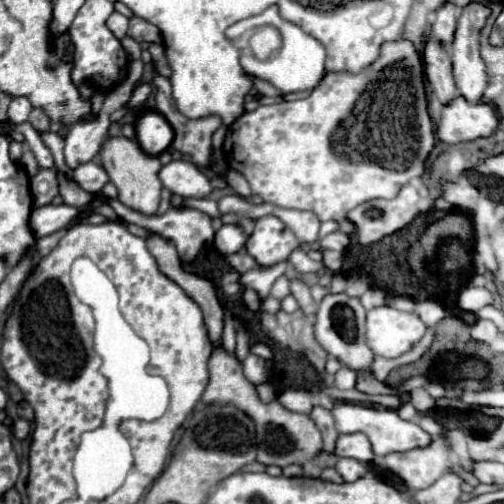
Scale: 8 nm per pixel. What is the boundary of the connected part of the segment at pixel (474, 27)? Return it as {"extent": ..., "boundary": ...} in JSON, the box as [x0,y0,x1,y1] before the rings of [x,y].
{"extent":[451,1,491,101],"boundary":[[[471,1],[469,5],[465,5],[461,9],[461,15],[457,19],[455,37],[451,43],[451,59],[453,59],[453,75],[457,81],[457,87],[467,101],[479,101],[483,97],[485,87],[487,87],[485,61],[481,59],[481,53],[479,53],[479,33],[485,27],[485,21],[489,19],[489,15],[491,15],[491,9],[487,5]]]}

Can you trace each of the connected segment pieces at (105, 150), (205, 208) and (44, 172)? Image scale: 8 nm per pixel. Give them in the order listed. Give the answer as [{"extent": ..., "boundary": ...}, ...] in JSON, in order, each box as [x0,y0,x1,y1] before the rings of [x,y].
[{"extent":[101,137,161,215],"boundary":[[[127,137],[107,139],[101,147],[101,157],[103,157],[103,167],[109,175],[109,181],[119,191],[117,199],[129,209],[135,209],[145,215],[155,215],[161,203],[161,181],[157,177],[157,171],[161,169],[159,159],[155,155],[145,153],[137,141],[131,141]]]},{"extent":[187,199,221,219],"boundary":[[[187,199],[187,207],[199,209],[199,211],[203,211],[203,213],[215,217],[215,219],[221,217],[221,213],[219,213],[219,209],[217,209],[217,203],[215,203],[213,199]]]},{"extent":[31,169,59,209],"boundary":[[[39,169],[35,177],[31,177],[31,197],[33,209],[45,207],[59,195],[59,179],[55,169]]]}]

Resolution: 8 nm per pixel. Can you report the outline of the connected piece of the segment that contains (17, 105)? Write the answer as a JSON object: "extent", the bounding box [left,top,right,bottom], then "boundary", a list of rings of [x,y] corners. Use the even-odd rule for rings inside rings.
{"extent":[7,97,33,123],"boundary":[[[15,97],[9,105],[7,115],[13,123],[23,123],[23,121],[27,121],[31,111],[33,111],[33,105],[27,101],[27,97]]]}

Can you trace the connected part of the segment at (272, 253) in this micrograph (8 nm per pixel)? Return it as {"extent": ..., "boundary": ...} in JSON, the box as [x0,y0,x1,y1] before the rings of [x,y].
{"extent":[247,215,303,267],"boundary":[[[273,215],[261,217],[255,223],[255,229],[251,237],[247,239],[247,253],[261,265],[261,267],[273,267],[281,261],[287,261],[289,255],[297,249],[301,249],[303,243]]]}

